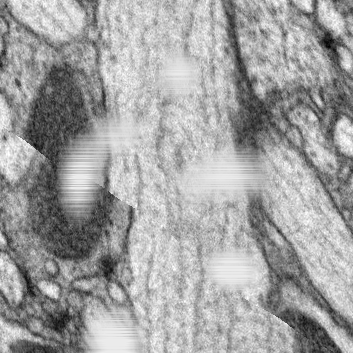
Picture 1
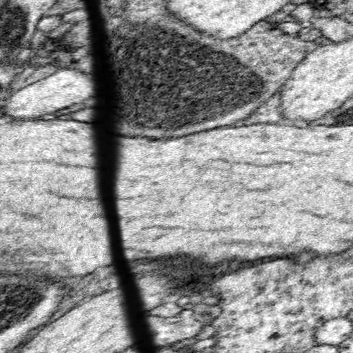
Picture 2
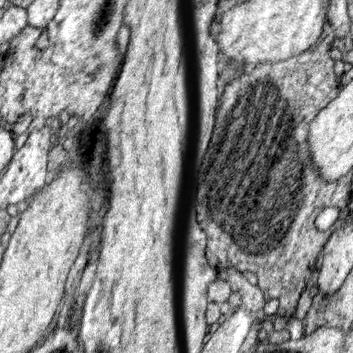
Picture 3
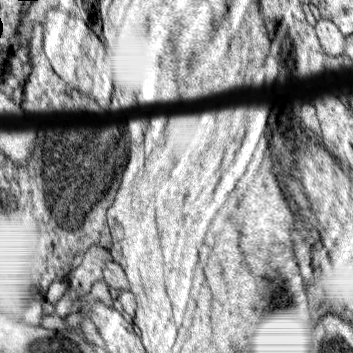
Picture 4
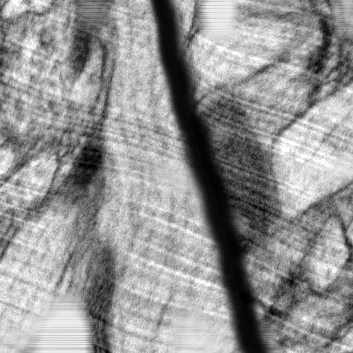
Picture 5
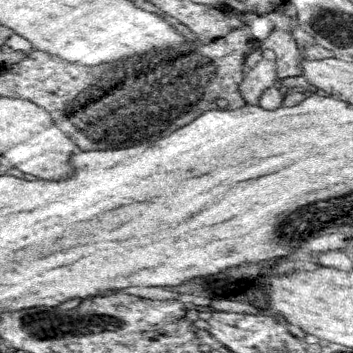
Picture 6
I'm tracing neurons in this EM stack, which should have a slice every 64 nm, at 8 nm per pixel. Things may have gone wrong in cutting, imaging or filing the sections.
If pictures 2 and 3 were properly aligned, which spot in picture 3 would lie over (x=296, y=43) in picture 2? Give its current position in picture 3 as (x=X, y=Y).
(x=324, y=56)

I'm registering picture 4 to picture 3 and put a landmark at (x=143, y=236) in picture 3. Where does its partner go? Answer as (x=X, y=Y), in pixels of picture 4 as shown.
(x=217, y=216)

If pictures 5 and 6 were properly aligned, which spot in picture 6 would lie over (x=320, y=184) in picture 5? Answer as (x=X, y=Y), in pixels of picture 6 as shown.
(x=106, y=4)

